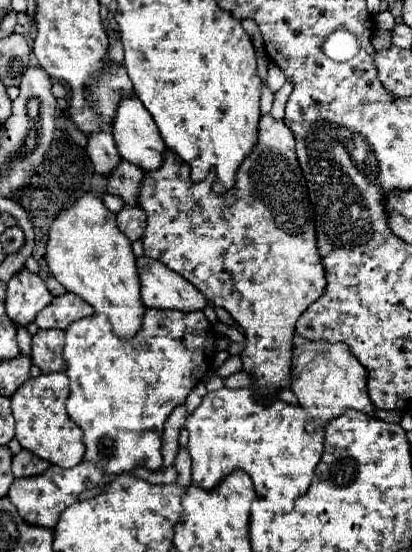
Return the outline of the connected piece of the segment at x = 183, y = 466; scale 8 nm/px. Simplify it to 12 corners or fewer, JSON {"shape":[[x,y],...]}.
{"shape":[[180,446],[174,466],[178,470],[176,484],[186,488],[192,480],[192,460],[186,448]]}

